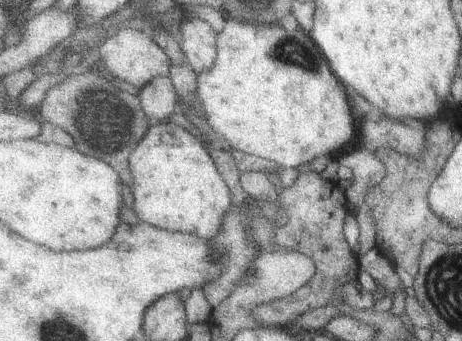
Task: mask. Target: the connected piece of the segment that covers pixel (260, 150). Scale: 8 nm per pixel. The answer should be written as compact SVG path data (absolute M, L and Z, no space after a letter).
M227 18L227 28L219 34L217 62L213 70L199 76L199 80L199 96L203 102L201 110L215 132L221 134L235 150L279 162L281 168L297 170L305 164L319 162L329 154L341 152L353 144L355 134L361 128L349 104L347 84L339 80L321 46L311 40L309 32L303 28L289 32L281 26L281 22L251 24Z

